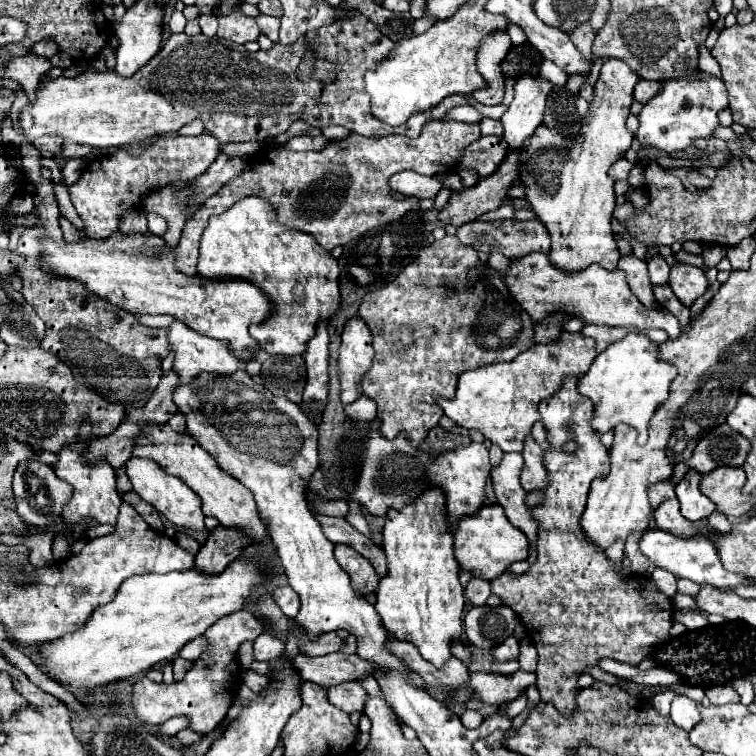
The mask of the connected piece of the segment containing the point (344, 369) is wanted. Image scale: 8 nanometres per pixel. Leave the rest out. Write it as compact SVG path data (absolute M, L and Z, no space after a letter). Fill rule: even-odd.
M350 319L342 331L342 345L338 355L342 405L350 405L360 397L358 385L364 373L370 369L372 357L372 333L368 325L362 319Z

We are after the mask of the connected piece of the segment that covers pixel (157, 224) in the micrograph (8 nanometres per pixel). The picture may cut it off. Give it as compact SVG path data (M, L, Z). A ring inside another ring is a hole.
M148 213L148 229L154 235L162 235L164 229L166 229L166 221L160 215L156 215L156 213Z

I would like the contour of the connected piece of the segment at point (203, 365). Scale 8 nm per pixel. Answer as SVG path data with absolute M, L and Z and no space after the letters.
M174 321L168 327L168 339L170 339L170 349L176 353L174 359L174 369L180 375L182 383L190 383L196 379L200 373L212 373L212 375L232 375L242 369L240 359L228 349L226 341L216 341L210 337L204 337L200 333L194 333L188 325L182 325L180 321Z

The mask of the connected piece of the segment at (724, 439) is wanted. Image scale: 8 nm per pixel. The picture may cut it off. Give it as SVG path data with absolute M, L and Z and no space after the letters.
M728 423L714 427L706 437L700 439L688 461L676 463L670 475L670 483L676 485L688 471L710 473L720 465L742 467L750 451L750 441L738 431L730 429Z

